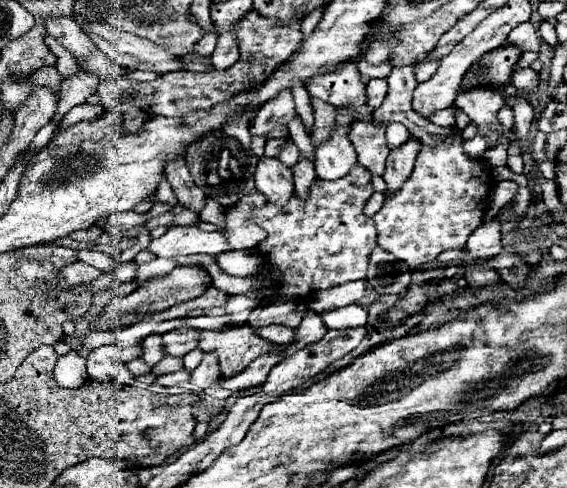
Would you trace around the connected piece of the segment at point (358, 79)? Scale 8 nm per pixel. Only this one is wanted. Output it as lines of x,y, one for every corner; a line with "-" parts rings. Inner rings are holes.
357,61
343,63
337,71
315,77
307,91
311,97
323,99
333,107
353,107
353,113
357,115
355,121
373,117
373,109
367,105
365,83
357,69

